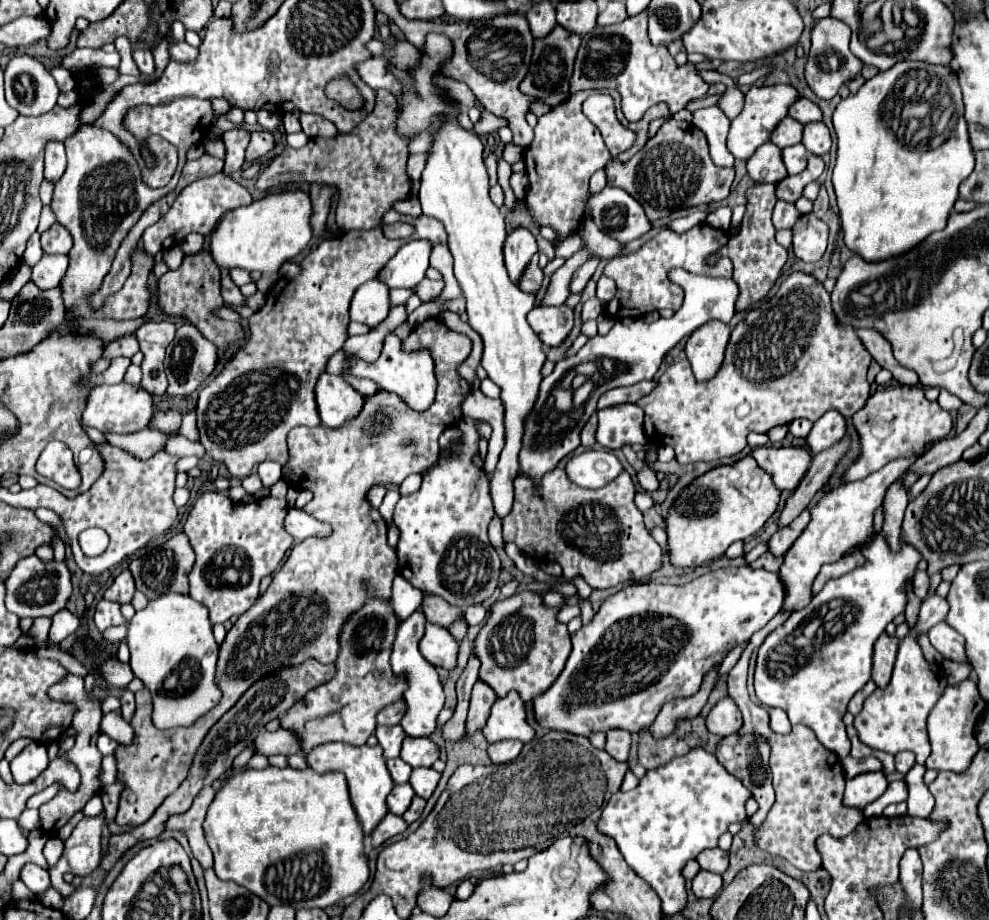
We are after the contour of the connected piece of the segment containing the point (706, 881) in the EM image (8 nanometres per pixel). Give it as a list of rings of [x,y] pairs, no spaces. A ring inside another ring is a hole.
[[[700,870],[692,880],[692,892],[696,898],[714,898],[722,888],[722,876]]]

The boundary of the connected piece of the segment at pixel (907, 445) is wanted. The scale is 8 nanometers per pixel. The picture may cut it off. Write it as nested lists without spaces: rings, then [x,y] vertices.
[[[896,386],[878,390],[874,396],[868,398],[866,406],[852,416],[852,420],[860,434],[862,456],[854,466],[846,470],[844,482],[862,480],[898,456],[922,452],[928,442],[942,440],[952,430],[952,416],[942,410],[938,402],[926,400],[920,386]]]

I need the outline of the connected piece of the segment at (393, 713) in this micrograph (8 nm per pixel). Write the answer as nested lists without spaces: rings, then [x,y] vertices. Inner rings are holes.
[[[396,700],[394,704],[382,708],[382,710],[378,712],[376,720],[378,720],[378,724],[382,724],[382,726],[396,726],[396,724],[402,720],[404,712],[406,712],[406,704],[400,702],[400,700]]]

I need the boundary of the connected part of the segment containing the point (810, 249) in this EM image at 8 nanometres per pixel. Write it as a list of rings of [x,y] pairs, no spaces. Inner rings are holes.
[[[804,214],[794,226],[794,254],[802,262],[818,262],[828,244],[828,226],[814,214]]]

